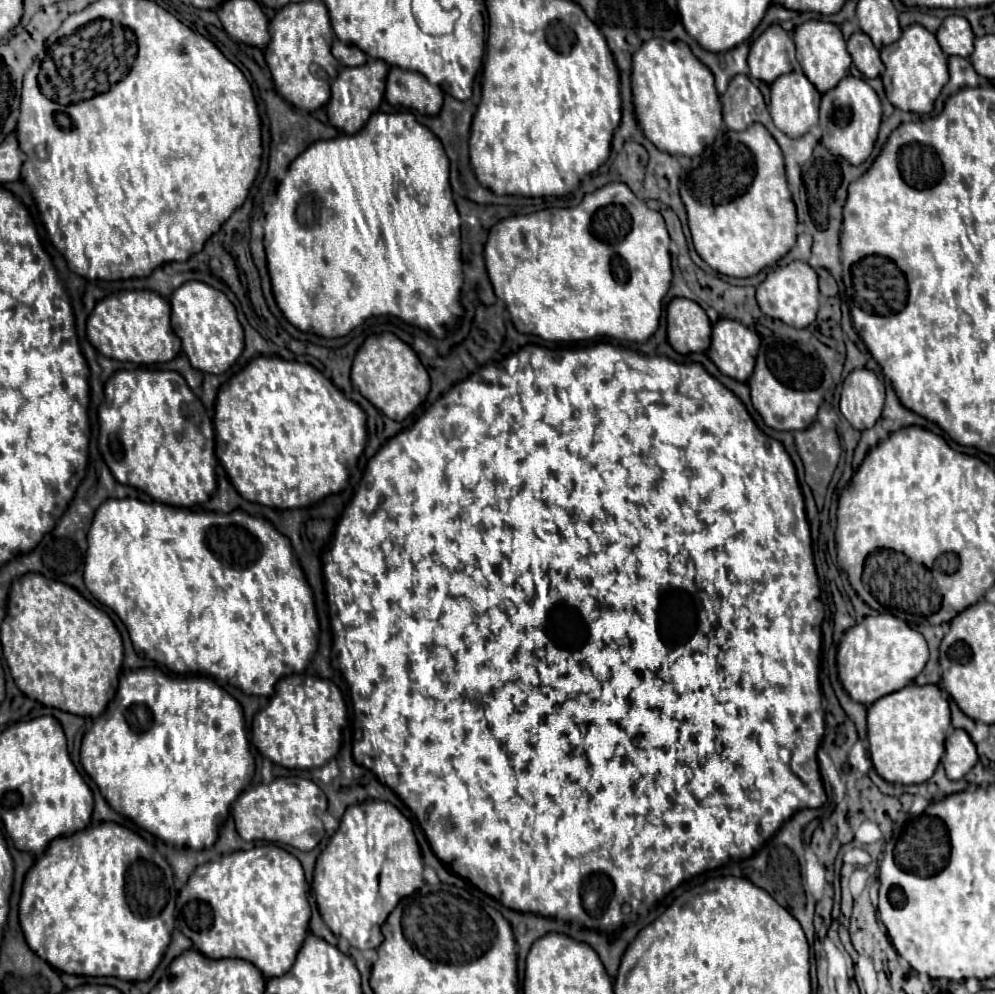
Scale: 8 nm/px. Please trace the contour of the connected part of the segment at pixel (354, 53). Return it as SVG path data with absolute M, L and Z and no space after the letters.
M338 38L332 44L332 54L344 66L362 66L366 62L366 54L362 50L358 50L356 46L346 46Z

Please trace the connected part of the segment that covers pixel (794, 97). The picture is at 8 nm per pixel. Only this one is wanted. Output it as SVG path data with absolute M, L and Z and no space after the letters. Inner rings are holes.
M790 72L770 86L770 116L790 138L804 136L818 124L820 94L802 72Z

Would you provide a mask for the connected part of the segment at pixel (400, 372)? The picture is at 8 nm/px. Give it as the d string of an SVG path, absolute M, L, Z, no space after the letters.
M384 334L380 338L372 336L364 342L362 350L356 354L352 364L352 384L358 388L358 392L384 416L402 422L430 390L430 378L422 362L418 360L416 352L398 340L394 334Z

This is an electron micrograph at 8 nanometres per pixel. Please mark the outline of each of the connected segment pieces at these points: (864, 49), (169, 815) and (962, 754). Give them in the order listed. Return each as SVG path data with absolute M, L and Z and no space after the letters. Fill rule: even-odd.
M856 30L850 36L850 40L848 40L848 54L852 56L854 66L866 78L876 78L876 76L880 76L884 72L884 66L882 66L882 60L878 56L878 50L870 42L870 38L866 34L862 34L860 30Z
M158 668L124 670L116 698L84 734L80 762L112 810L176 848L206 850L218 840L232 802L254 776L240 704L214 678L170 676Z
M954 730L946 738L946 754L942 764L946 768L946 776L950 780L962 780L978 762L976 746L964 730Z

